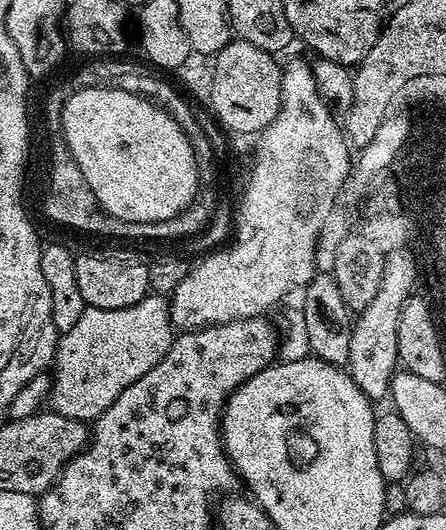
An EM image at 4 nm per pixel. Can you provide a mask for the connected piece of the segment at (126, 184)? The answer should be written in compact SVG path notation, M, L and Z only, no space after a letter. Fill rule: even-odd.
M80 88L64 104L62 128L96 202L113 218L157 223L181 214L194 203L200 185L193 146L173 117L146 97L125 89Z

